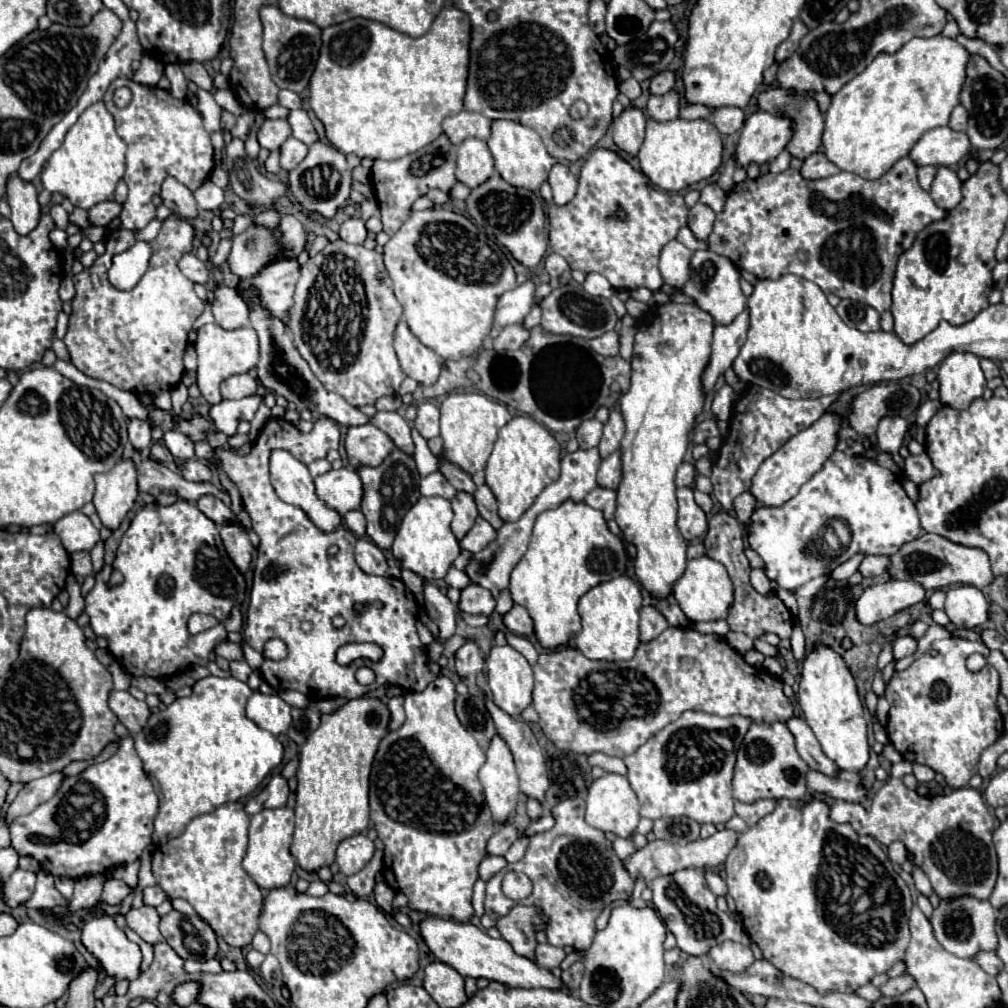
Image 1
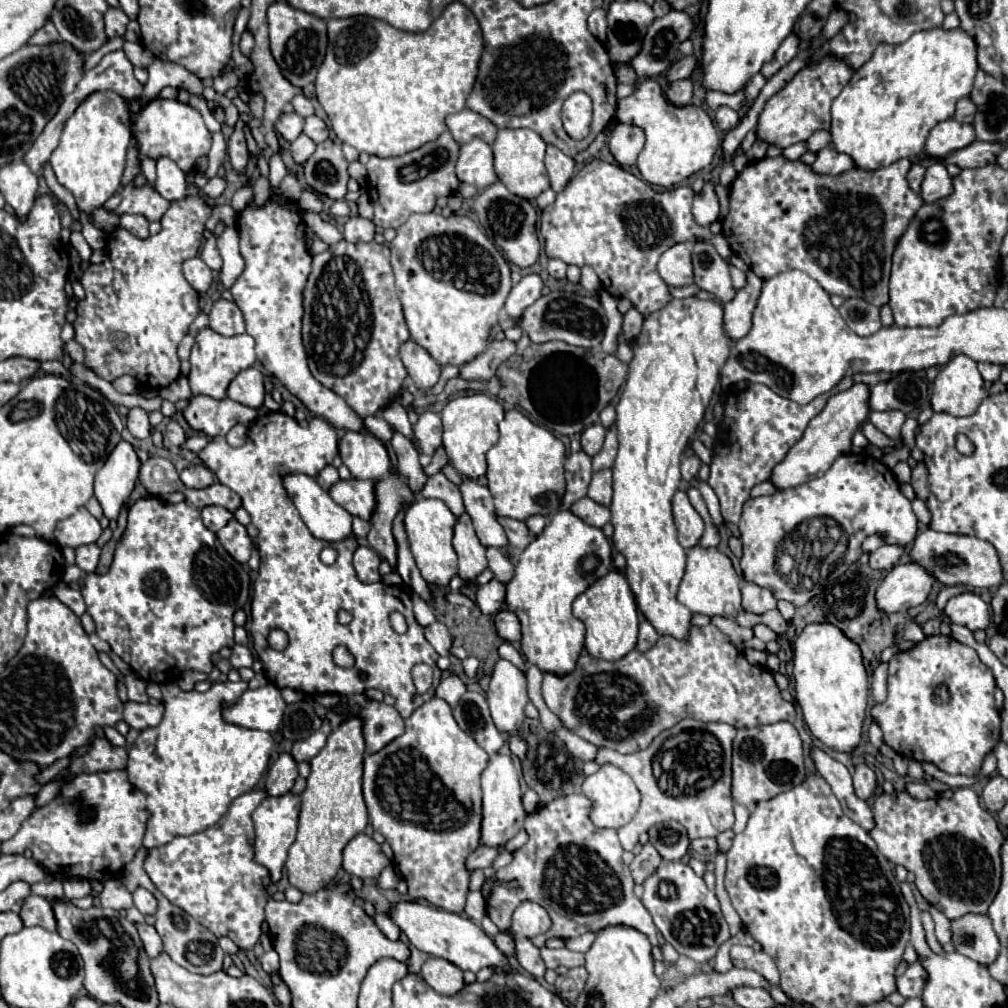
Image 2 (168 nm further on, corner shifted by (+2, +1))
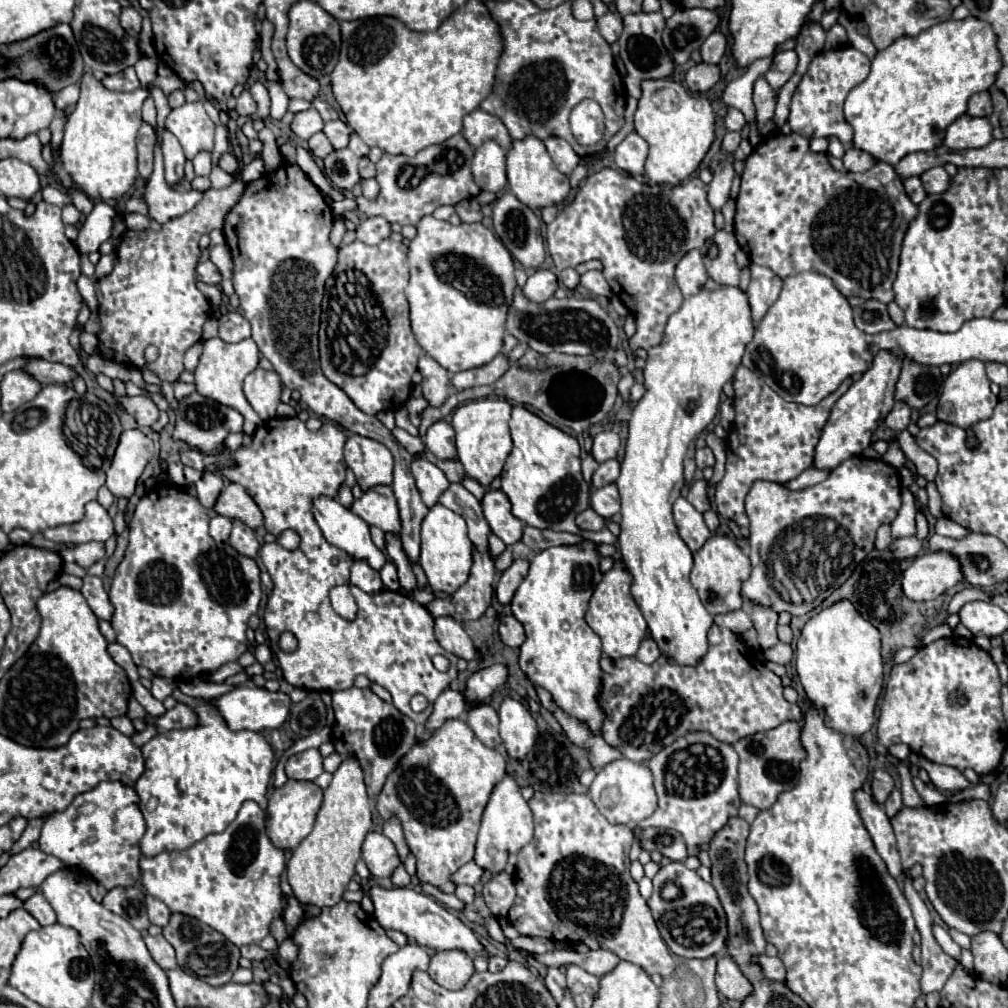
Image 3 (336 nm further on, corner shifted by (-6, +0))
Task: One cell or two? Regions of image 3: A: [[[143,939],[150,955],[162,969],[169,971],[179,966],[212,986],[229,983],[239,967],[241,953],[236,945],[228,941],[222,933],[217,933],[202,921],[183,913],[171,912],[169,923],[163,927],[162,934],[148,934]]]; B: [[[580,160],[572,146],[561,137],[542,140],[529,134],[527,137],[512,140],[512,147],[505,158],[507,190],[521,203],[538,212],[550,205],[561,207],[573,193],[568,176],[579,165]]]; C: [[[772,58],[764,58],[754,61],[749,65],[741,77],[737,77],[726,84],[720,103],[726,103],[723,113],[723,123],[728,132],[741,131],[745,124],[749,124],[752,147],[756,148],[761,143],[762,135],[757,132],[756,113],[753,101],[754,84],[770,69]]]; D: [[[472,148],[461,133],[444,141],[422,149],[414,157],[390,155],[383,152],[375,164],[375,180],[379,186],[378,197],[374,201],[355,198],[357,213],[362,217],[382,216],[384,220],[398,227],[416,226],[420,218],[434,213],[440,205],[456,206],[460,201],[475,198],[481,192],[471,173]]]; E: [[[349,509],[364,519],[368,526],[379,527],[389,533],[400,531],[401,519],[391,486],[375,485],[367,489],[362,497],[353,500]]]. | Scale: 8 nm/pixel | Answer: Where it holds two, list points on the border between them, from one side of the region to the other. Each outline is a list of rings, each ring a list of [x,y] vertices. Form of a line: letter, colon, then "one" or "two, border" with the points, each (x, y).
A: two, border (162, 933), (165, 940), (174, 950), (177, 965)
B: two, border (544, 140), (543, 143), (551, 161), (567, 176)
C: two, border (726, 108), (737, 108), (747, 123)
D: one
E: one

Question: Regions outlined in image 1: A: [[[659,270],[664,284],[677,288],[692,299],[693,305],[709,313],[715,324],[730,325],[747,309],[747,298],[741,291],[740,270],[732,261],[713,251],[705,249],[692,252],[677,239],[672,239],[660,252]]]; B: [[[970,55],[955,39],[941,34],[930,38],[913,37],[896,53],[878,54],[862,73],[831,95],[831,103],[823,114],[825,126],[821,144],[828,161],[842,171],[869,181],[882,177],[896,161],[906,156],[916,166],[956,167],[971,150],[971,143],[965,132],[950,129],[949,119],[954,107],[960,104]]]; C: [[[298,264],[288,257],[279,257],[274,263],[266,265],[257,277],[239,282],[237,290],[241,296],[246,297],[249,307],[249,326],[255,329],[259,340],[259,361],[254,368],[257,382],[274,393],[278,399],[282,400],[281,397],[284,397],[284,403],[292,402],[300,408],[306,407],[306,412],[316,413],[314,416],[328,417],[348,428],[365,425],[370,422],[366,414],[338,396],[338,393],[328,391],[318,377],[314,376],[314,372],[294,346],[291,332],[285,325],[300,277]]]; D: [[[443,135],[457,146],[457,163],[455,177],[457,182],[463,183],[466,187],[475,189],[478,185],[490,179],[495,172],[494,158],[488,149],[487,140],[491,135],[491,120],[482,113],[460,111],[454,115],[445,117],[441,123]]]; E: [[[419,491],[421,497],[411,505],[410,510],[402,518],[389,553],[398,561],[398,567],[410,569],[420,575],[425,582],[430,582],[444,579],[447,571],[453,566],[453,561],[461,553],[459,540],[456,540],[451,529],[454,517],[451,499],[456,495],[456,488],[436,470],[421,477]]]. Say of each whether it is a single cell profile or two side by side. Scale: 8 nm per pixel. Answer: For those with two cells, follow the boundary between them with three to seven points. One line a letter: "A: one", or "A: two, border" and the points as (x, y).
A: two, border (693, 252), (689, 261), (689, 276), (680, 289)
B: two, border (948, 126), (943, 125), (930, 128), (911, 147), (908, 155)
C: two, border (246, 296), (244, 290), (249, 285), (256, 287), (258, 289), (259, 301), (284, 322)
D: two, border (486, 141), (475, 136), (468, 136), (457, 146)
E: two, border (421, 496), (438, 495), (450, 500)

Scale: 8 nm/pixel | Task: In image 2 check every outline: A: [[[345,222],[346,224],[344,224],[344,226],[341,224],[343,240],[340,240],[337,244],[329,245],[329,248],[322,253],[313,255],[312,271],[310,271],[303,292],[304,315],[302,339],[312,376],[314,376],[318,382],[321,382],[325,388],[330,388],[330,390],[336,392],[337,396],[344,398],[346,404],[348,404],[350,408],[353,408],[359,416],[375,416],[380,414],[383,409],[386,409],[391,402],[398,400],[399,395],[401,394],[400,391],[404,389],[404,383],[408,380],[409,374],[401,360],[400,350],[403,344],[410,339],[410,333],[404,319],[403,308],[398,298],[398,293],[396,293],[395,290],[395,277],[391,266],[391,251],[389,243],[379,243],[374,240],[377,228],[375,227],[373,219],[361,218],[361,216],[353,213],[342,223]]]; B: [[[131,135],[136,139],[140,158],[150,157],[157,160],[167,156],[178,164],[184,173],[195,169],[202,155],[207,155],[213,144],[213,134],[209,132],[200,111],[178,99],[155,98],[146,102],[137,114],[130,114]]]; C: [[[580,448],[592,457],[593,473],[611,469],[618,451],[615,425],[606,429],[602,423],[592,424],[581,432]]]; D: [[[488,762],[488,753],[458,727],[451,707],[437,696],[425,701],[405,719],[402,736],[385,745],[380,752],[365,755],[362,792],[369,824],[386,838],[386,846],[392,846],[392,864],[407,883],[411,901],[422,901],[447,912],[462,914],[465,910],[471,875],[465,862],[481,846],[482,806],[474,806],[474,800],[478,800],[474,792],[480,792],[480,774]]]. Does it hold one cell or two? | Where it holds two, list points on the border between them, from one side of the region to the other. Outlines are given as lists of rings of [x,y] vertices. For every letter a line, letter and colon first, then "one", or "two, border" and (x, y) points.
A: two, border (343, 239), (351, 242), (373, 240)
B: one
C: two, border (607, 429), (601, 447), (592, 457)
D: one

